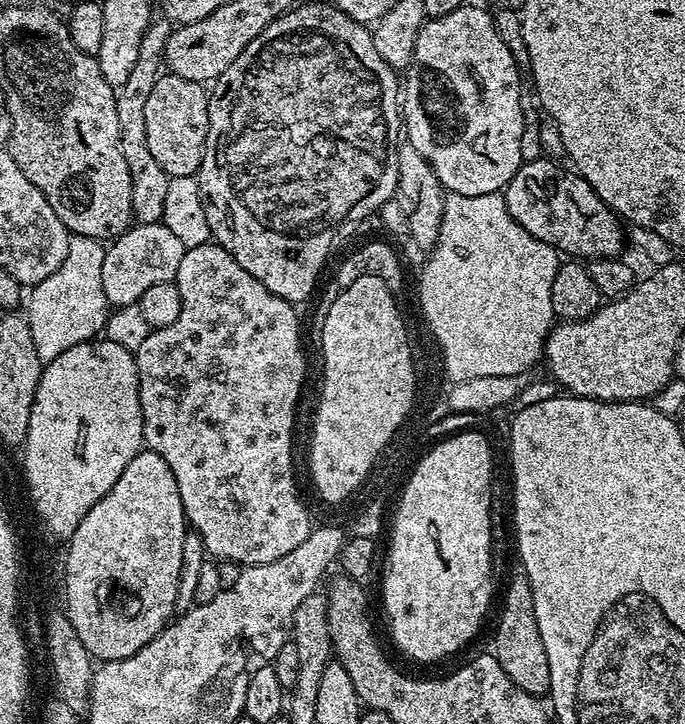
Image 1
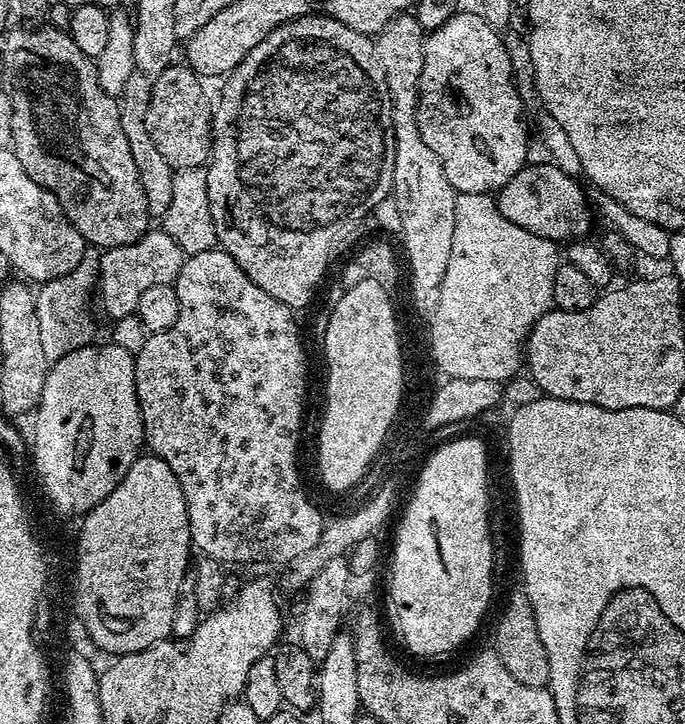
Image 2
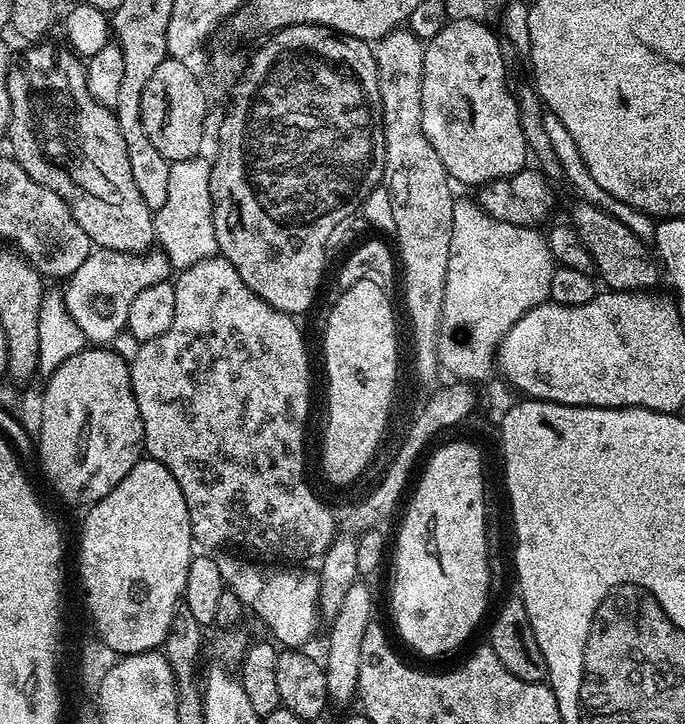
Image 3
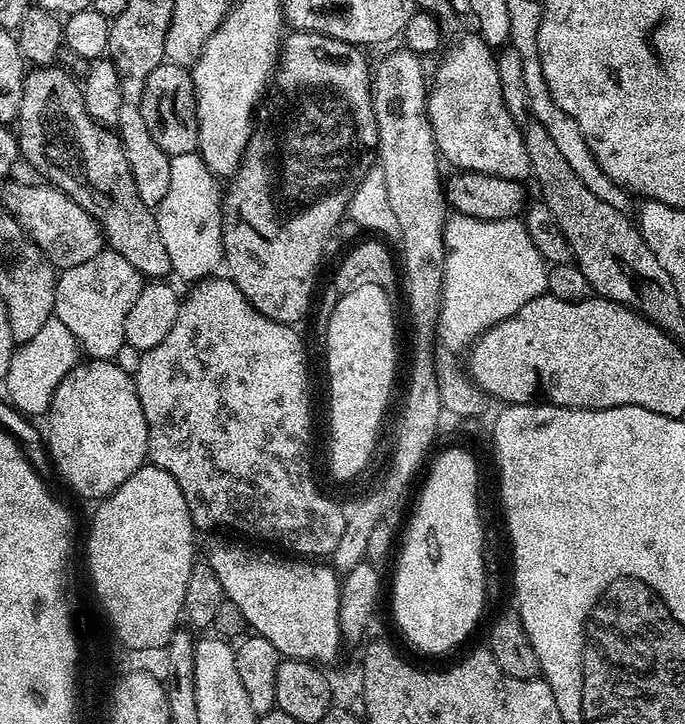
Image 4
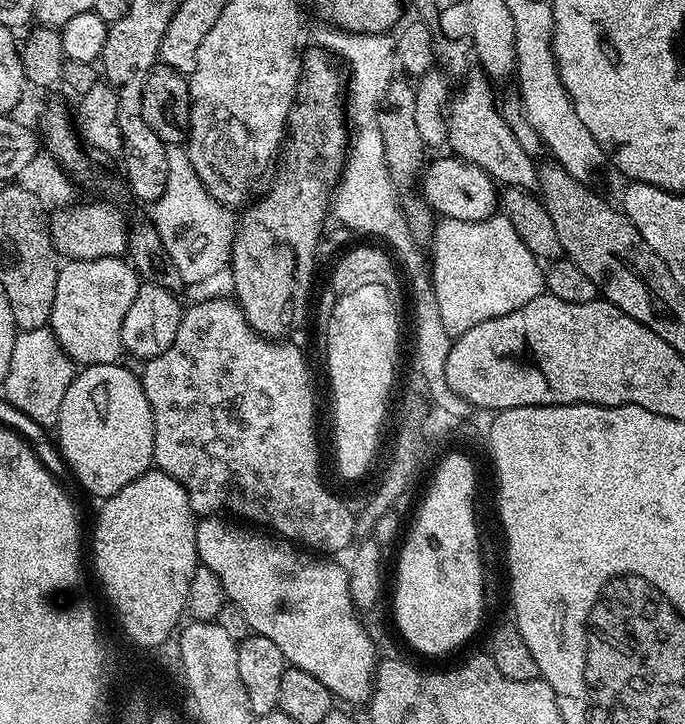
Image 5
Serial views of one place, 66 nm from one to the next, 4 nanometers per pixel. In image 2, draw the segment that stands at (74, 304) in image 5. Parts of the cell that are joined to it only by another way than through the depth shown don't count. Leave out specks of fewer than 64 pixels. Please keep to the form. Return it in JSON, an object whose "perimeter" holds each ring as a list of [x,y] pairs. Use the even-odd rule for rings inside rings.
{"perimeter":[[[149,230],[128,245],[103,249],[99,253],[99,257],[98,296],[100,292],[100,304],[104,307],[104,312],[110,319],[120,320],[123,316],[131,317],[135,313],[138,298],[142,298],[142,293],[150,290],[150,286],[175,285],[178,274],[184,265],[186,254],[178,246],[178,242],[174,242],[174,238],[170,238],[170,234],[166,234],[163,230],[156,230],[156,232],[155,230]]]}

